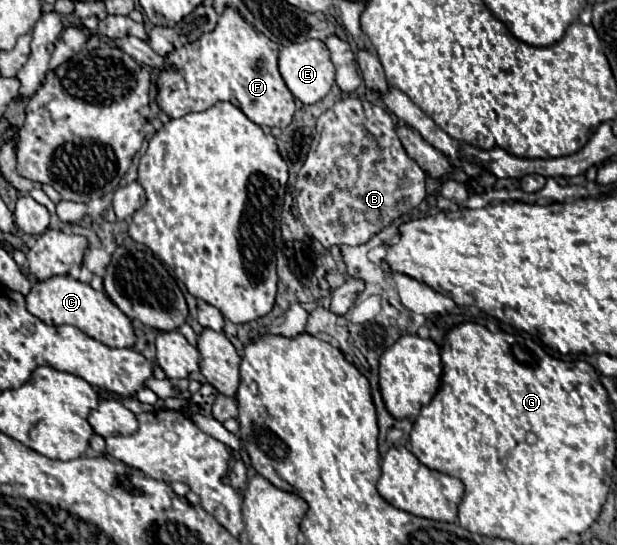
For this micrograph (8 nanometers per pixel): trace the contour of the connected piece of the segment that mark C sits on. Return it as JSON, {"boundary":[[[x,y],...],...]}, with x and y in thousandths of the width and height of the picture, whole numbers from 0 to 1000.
{"boundary":[[[89,506],[73,517],[53,521],[53,528],[41,550],[44,550],[44,569],[70,591],[76,591],[79,576],[83,576],[83,591],[89,598],[115,594],[115,598],[128,602],[135,613],[141,613],[173,635],[216,639],[216,631],[219,631],[219,606],[216,606],[212,587],[177,550],[177,543],[170,536],[151,532],[144,521],[135,521],[115,506]]]}

